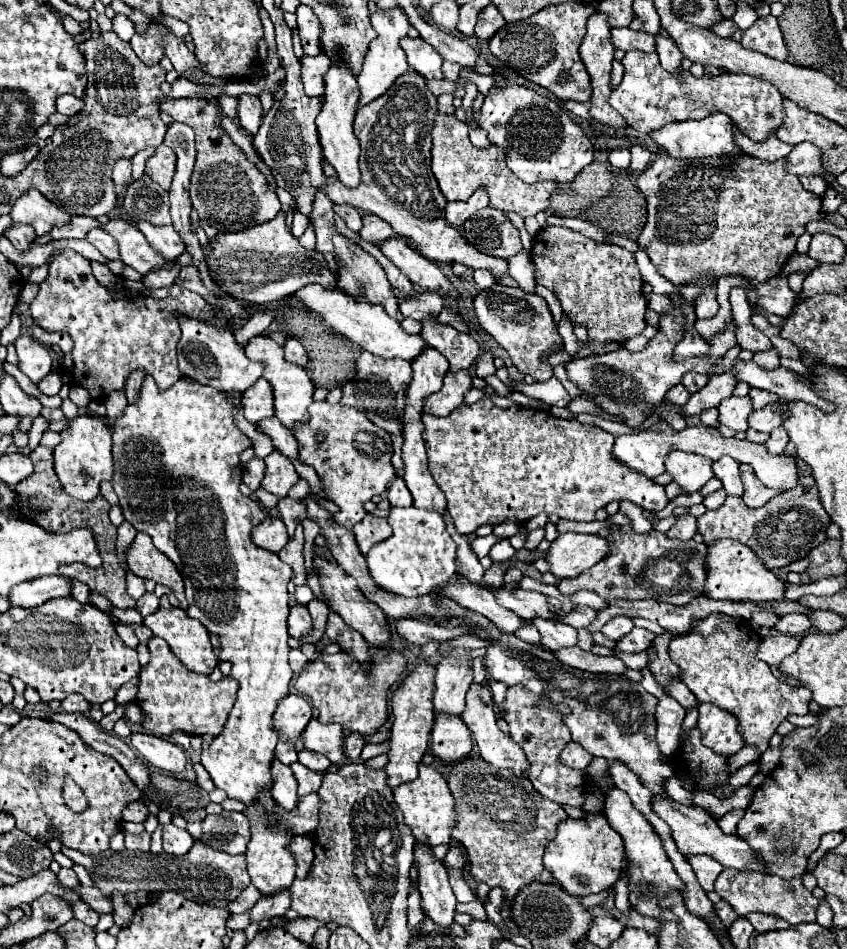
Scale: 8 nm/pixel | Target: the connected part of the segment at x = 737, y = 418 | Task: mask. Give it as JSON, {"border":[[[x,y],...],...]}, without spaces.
{"border":[[[738,396],[726,398],[726,400],[722,400],[718,410],[720,410],[718,420],[722,424],[730,426],[734,432],[746,432],[748,430],[748,416],[754,410],[748,396],[744,396],[744,398],[738,398]]]}

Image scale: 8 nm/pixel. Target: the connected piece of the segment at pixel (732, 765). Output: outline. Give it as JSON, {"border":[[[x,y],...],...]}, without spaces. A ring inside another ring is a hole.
{"border":[[[744,746],[738,754],[734,754],[734,756],[728,758],[728,768],[730,768],[732,772],[736,772],[738,768],[750,764],[752,760],[758,760],[758,756],[760,756],[760,752],[758,752],[754,746]]]}

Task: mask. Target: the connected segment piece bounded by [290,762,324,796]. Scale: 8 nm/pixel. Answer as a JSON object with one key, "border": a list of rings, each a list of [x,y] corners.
{"border":[[[294,762],[290,764],[296,780],[298,780],[298,794],[304,796],[304,794],[310,794],[310,792],[318,792],[320,788],[320,782],[322,782],[322,772],[310,772],[310,768],[306,768],[304,764],[300,762]]]}

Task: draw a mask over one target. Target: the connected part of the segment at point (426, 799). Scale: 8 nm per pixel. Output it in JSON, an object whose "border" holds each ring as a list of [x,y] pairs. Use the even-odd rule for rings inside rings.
{"border":[[[420,764],[418,778],[402,786],[396,786],[392,792],[394,792],[394,800],[400,812],[404,814],[404,822],[412,830],[412,836],[416,838],[416,842],[422,840],[422,844],[430,844],[430,846],[450,844],[452,840],[450,832],[454,830],[454,824],[456,824],[454,798],[450,794],[446,778],[434,766]]]}

